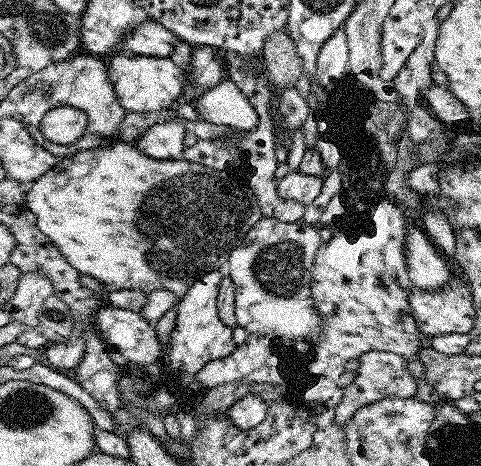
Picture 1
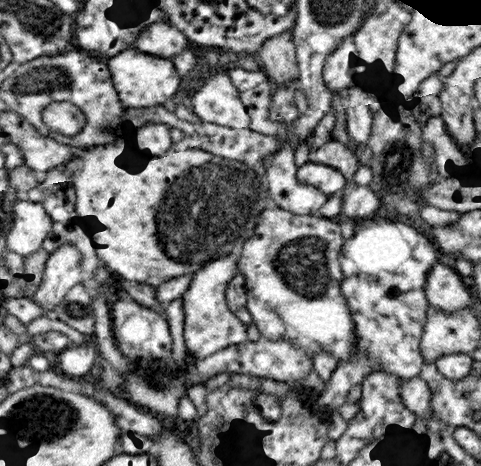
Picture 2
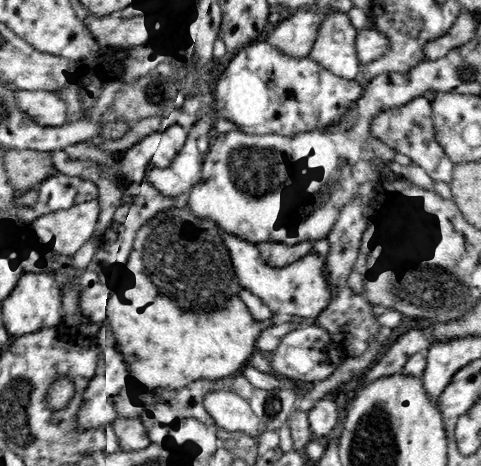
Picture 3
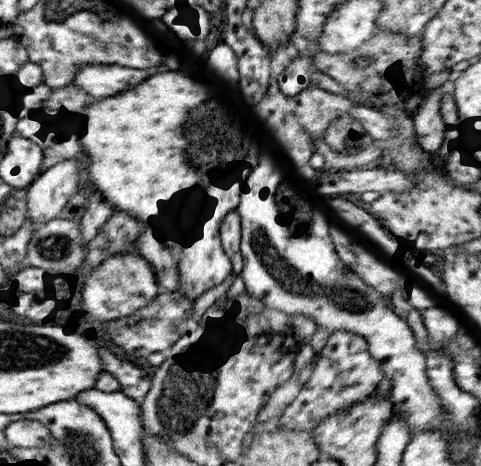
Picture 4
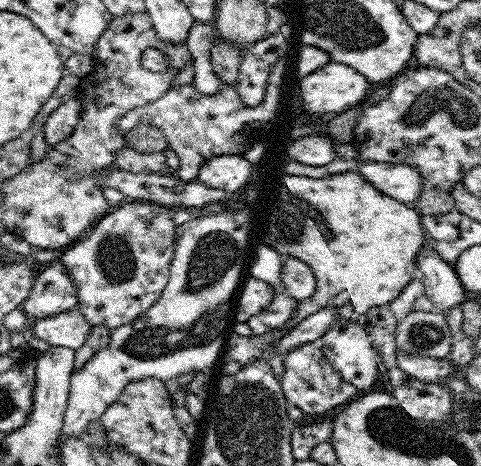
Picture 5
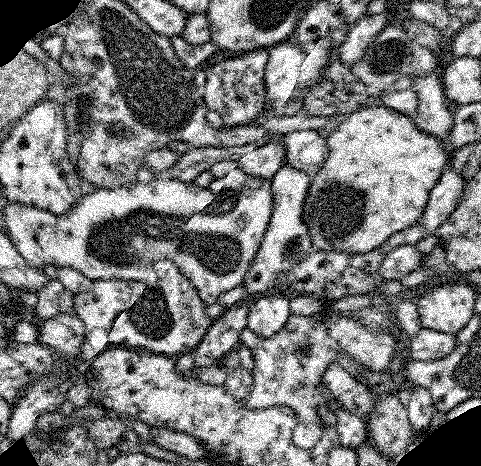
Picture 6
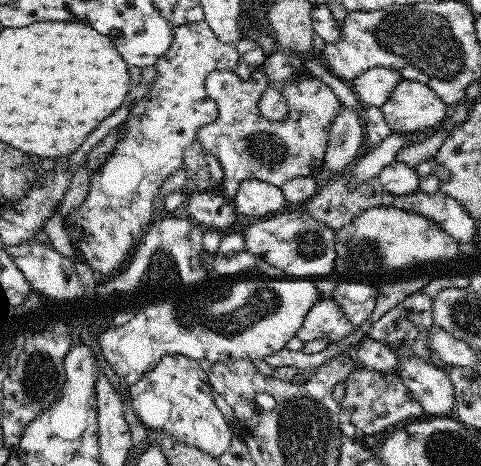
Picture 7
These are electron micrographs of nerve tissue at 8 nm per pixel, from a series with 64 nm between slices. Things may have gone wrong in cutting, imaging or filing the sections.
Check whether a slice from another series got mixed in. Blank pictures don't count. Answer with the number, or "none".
none

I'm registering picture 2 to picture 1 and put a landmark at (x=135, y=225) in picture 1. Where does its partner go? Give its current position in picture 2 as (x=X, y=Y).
(x=154, y=211)

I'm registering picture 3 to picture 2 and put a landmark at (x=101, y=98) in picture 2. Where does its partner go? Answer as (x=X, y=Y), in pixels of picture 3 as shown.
(x=43, y=351)

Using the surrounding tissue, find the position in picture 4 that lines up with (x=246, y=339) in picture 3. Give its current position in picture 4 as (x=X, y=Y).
(x=148, y=203)

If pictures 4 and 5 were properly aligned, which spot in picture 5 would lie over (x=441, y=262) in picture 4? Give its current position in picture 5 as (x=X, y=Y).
(x=37, y=259)

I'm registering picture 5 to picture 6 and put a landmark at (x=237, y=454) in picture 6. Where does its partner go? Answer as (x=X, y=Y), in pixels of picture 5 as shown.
(x=95, y=86)

